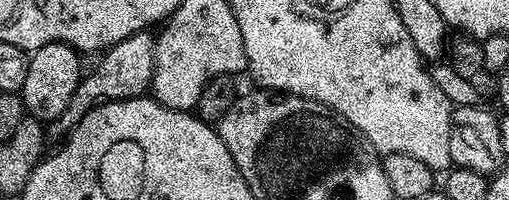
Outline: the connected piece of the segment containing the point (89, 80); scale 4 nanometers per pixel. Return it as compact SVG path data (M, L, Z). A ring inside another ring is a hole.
M152 32L135 33L115 43L100 54L97 66L86 72L81 78L79 87L67 103L67 111L59 115L48 126L47 133L50 138L64 138L87 115L89 111L100 105L102 101L122 101L124 97L140 97L150 92L153 84L153 43L155 37Z

